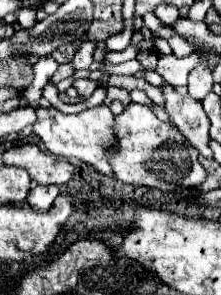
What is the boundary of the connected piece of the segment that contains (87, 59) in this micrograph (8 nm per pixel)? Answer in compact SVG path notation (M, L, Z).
M85 40L85 42L79 46L75 58L71 60L71 68L73 68L73 70L89 68L89 66L93 64L93 52L95 52L95 44L89 42L89 40Z

